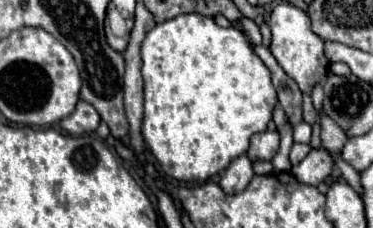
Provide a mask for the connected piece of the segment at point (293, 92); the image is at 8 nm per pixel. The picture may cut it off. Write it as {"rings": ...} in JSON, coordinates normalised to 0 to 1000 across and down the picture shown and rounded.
{"rings":[[[681,206],[692,250],[708,268],[708,285],[729,311],[729,364],[740,382],[745,408],[745,443],[761,469],[772,522],[783,548],[799,548],[810,531],[810,399],[799,390],[799,373],[761,320],[761,303],[745,285],[745,268],[735,259],[735,241],[724,232],[724,215],[713,206]]]}

